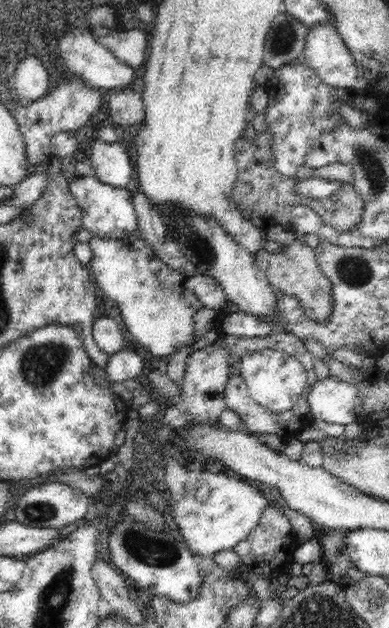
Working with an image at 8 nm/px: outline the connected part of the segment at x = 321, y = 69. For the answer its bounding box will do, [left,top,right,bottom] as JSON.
[303,24,361,89]

